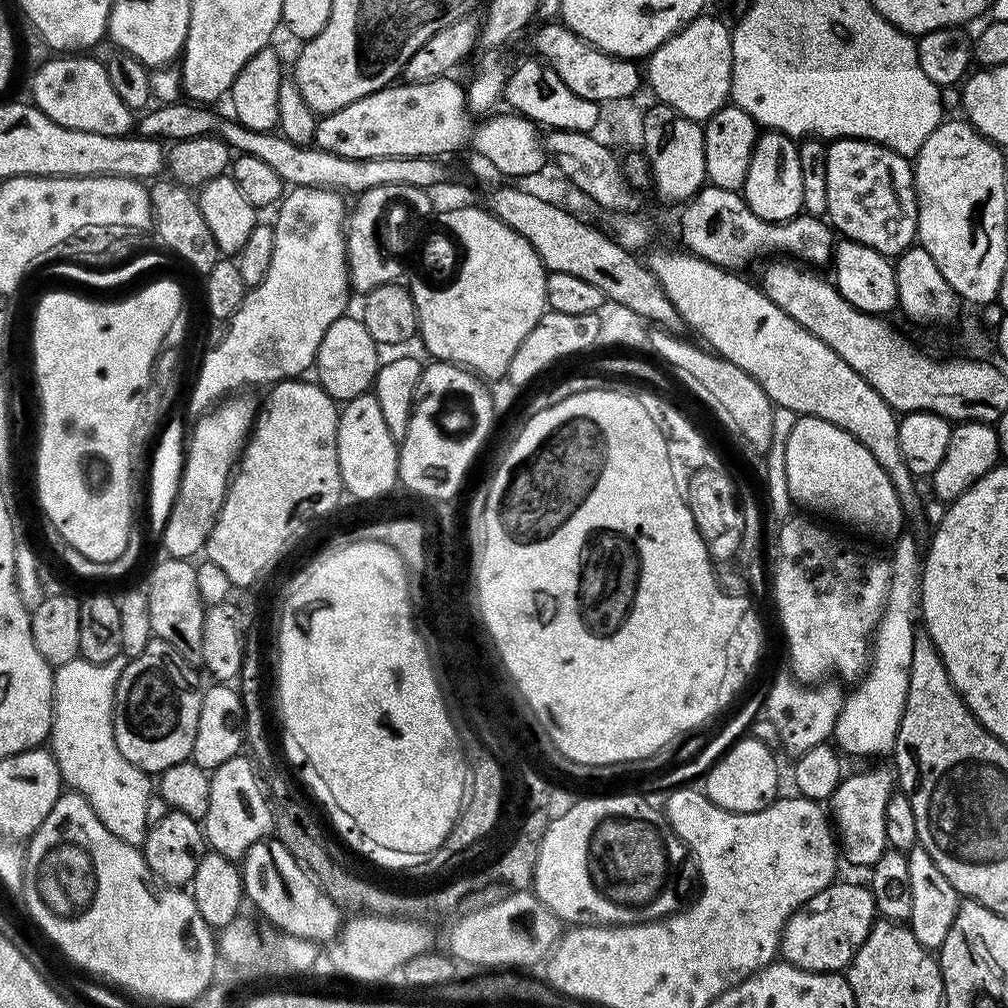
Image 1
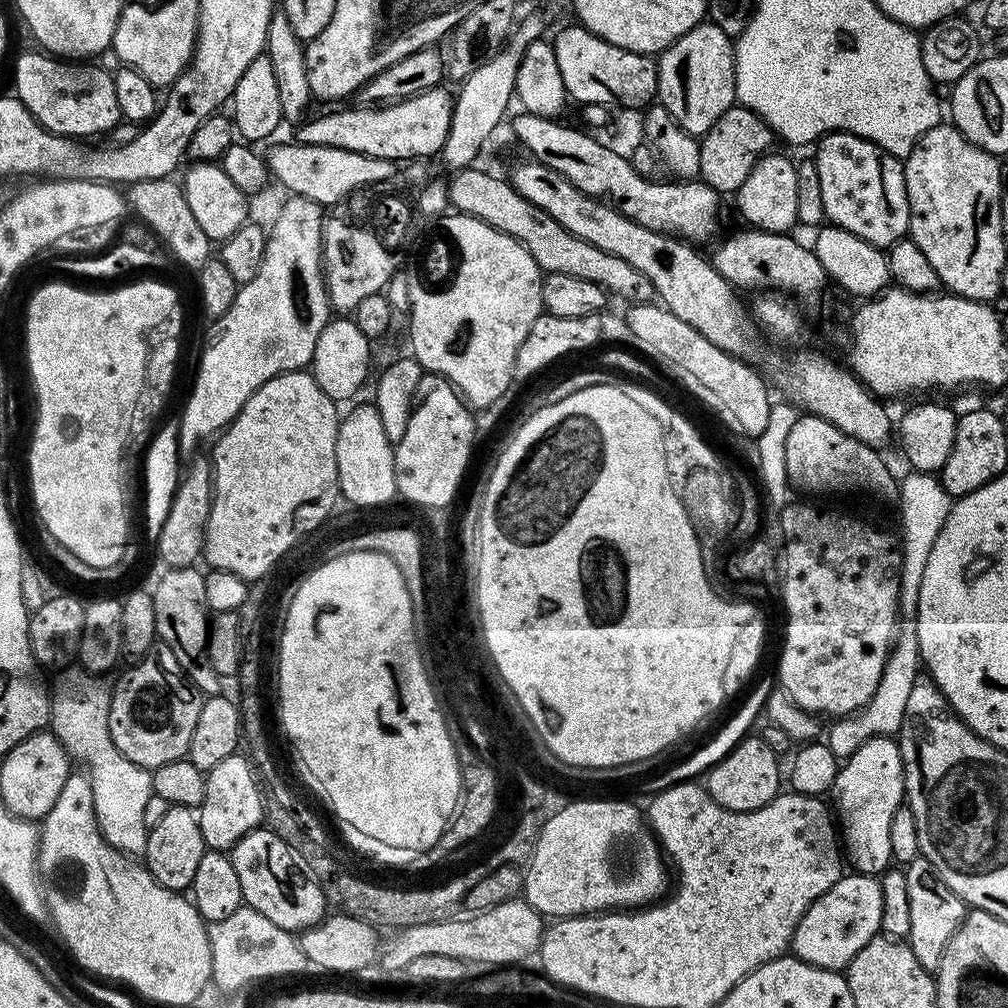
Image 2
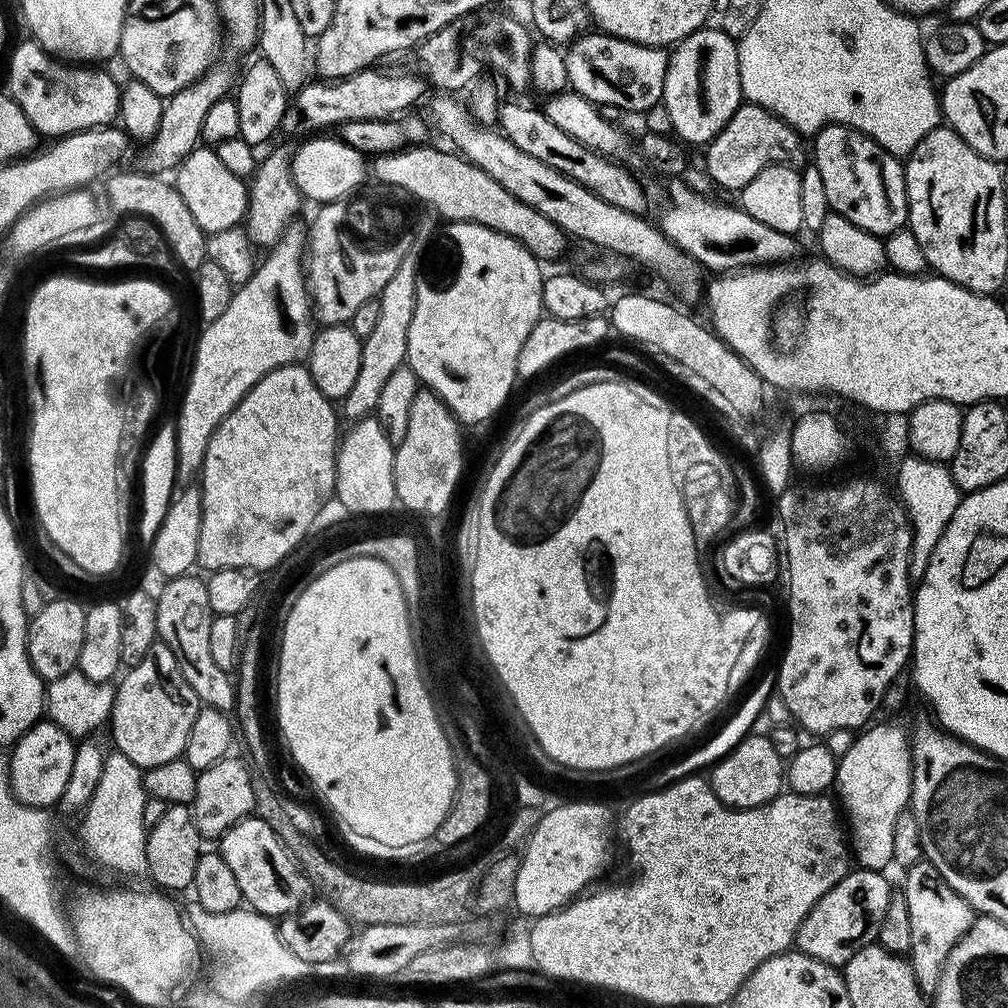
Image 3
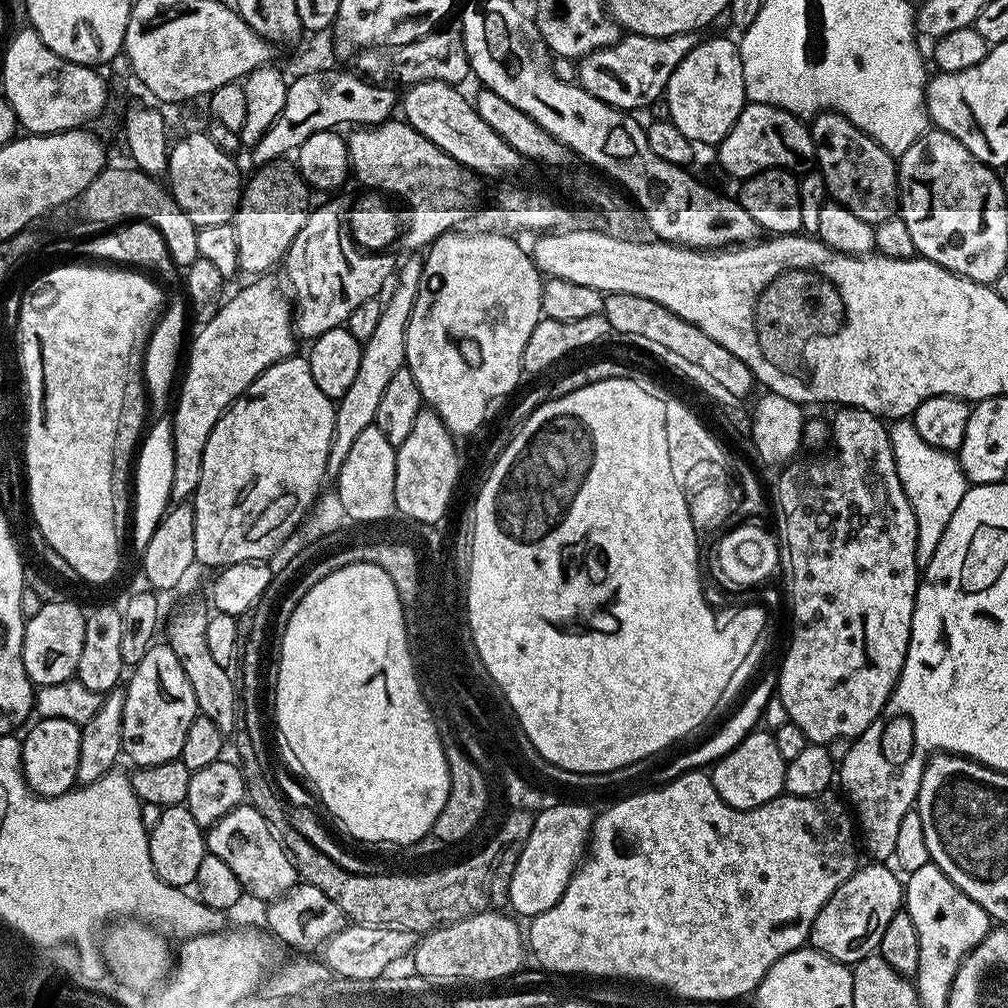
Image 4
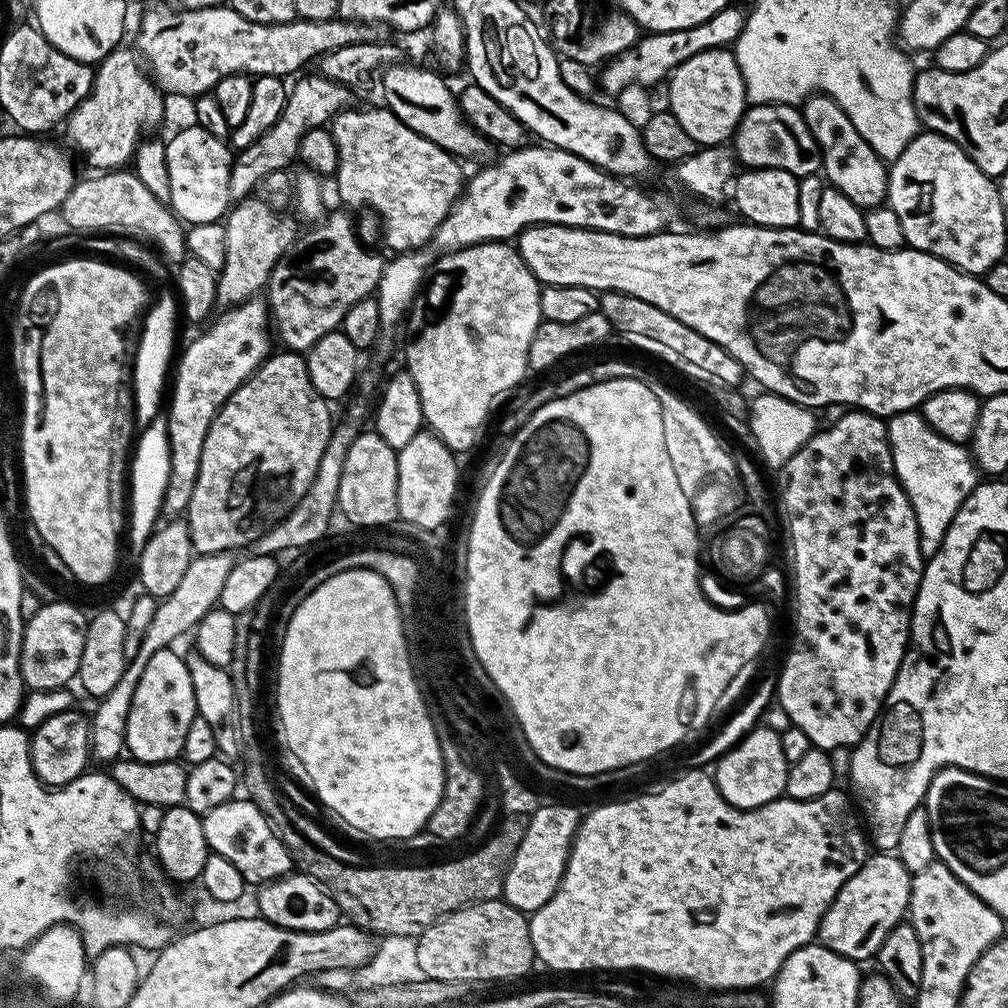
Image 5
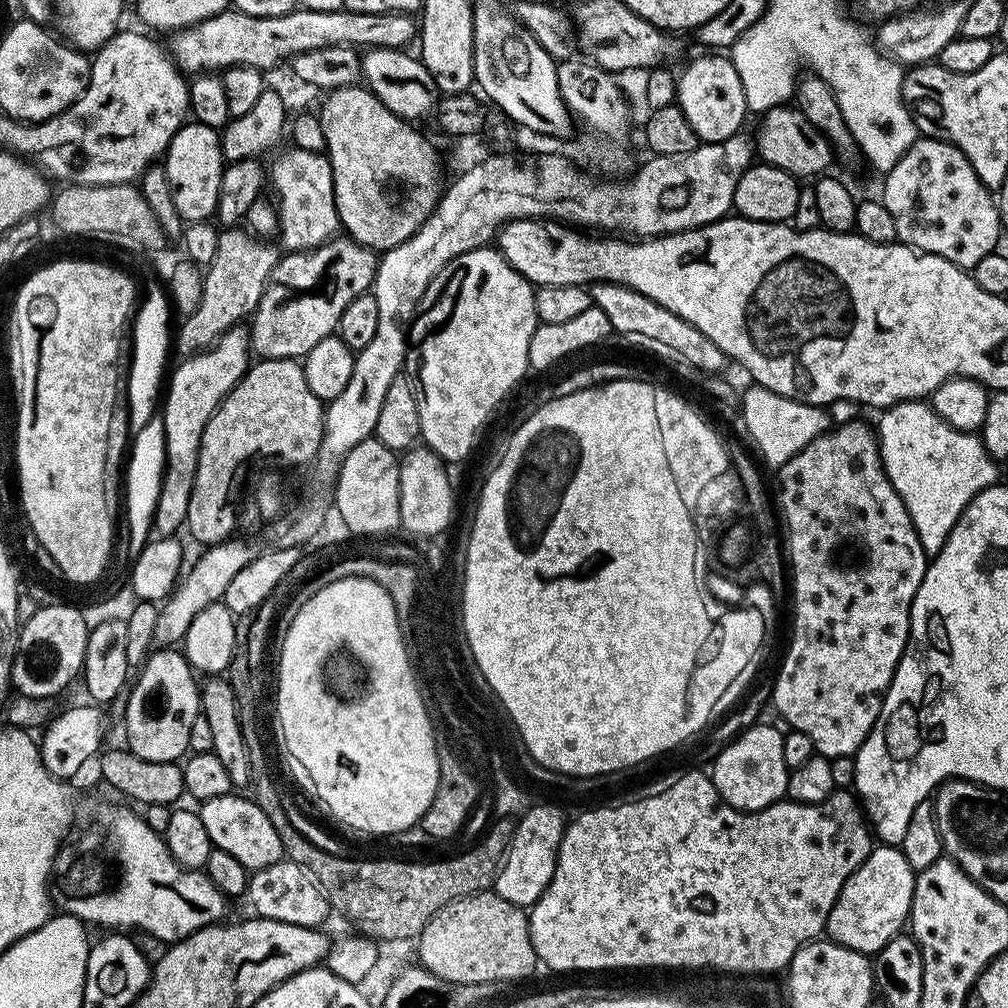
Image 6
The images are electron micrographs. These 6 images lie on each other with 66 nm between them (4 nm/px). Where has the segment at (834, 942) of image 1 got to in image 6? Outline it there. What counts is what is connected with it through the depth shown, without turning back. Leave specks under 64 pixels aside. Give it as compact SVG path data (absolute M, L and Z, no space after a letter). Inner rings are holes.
M873 847L842 886L828 915L827 939L866 957L880 952L891 939L901 935L903 928L900 927L909 923L916 877L899 847Z

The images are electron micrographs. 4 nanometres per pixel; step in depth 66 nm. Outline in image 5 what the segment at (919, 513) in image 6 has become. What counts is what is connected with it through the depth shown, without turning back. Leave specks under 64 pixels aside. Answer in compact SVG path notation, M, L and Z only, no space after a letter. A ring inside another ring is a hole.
M919 411L900 412L891 417L887 425L895 477L912 504L920 527L920 553L927 558L940 549L954 514L958 514L962 502L966 502L966 498L976 489L976 461L965 445L955 444L937 434Z

